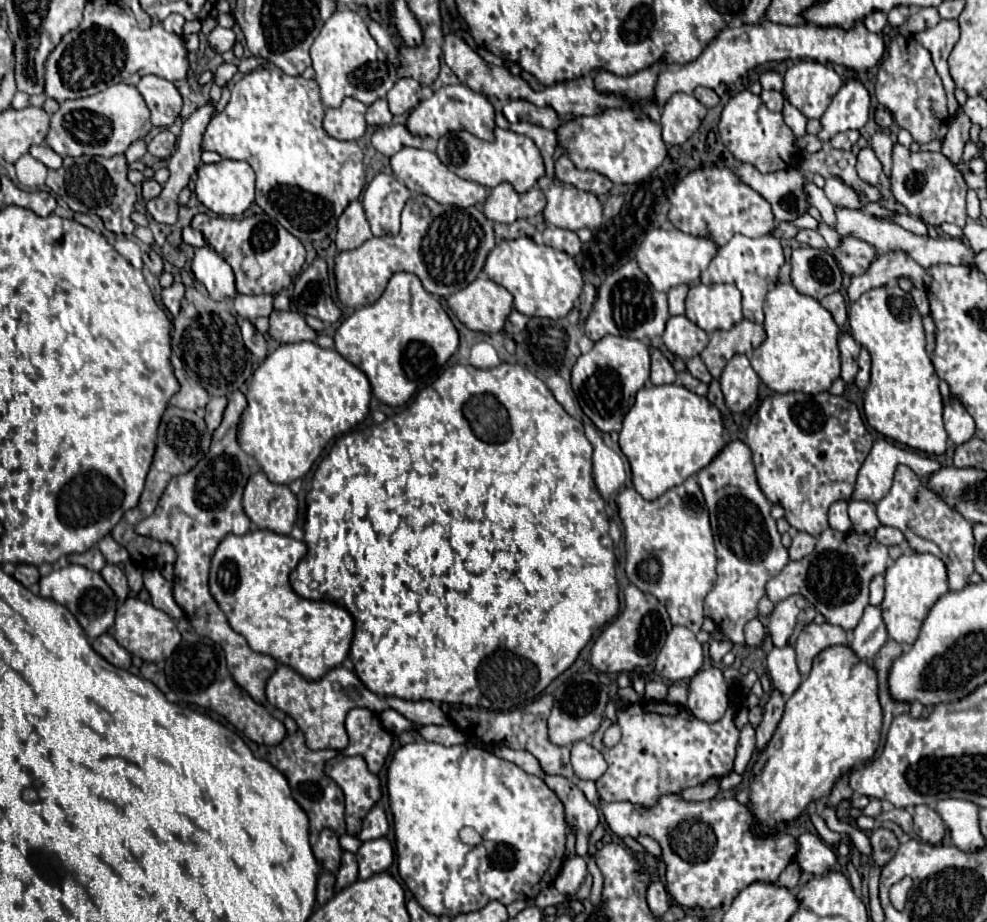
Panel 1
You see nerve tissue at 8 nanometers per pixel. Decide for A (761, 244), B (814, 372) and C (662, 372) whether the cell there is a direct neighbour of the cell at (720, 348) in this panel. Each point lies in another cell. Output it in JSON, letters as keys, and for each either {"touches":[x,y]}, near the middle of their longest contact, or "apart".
{"A":{"touches":[752,321]},"B":{"touches":[762,342]},"C":"apart"}

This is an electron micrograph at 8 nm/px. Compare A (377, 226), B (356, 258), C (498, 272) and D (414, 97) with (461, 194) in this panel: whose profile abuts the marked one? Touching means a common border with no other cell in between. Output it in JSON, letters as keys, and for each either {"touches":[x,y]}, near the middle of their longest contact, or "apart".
{"A":{"touches":[402,182]},"B":{"touches":[443,203]},"C":"apart","D":"apart"}

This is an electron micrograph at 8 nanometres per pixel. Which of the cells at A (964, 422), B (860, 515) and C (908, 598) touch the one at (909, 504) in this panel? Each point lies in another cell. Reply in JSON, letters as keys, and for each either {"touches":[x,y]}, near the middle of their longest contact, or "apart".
{"A":"apart","B":{"touches":[877,515]},"C":{"touches":[933,555]}}

